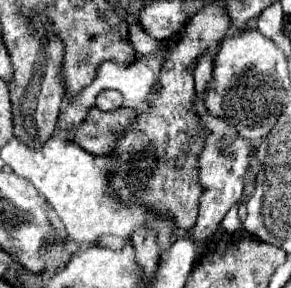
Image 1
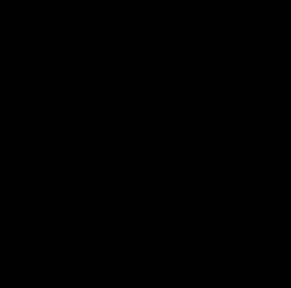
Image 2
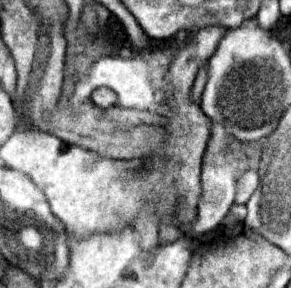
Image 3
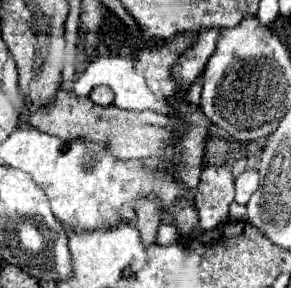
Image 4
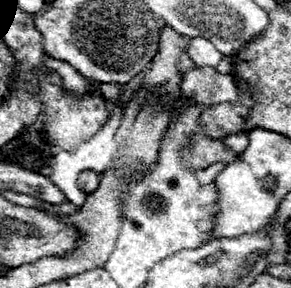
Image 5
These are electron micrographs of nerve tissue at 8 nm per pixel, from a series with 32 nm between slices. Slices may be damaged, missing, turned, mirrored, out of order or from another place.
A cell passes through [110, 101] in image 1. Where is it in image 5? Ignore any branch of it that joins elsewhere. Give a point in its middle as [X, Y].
[89, 180]

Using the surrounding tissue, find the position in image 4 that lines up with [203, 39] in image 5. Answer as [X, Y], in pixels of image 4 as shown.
[259, 183]

